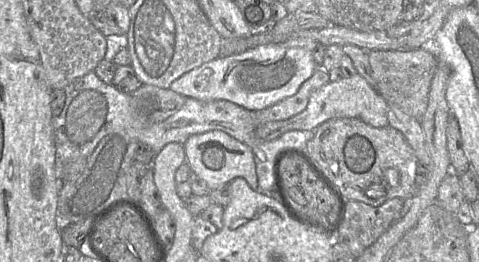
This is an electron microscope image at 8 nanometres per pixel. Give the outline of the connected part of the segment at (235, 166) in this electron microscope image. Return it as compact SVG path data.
M220 130L194 134L184 143L186 162L210 188L215 190L229 184L237 177L244 178L253 190L258 190L256 164L252 149Z

